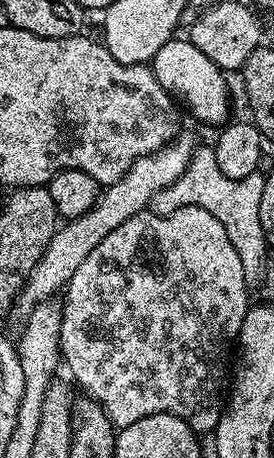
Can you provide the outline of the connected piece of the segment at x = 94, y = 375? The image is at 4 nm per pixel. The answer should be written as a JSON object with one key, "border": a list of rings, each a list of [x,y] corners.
{"border":[[[184,207],[175,209],[170,215],[142,213],[123,221],[115,233],[107,233],[91,253],[87,253],[87,261],[75,269],[75,277],[71,277],[68,287],[64,288],[63,306],[61,308],[61,358],[64,366],[69,366],[73,374],[72,382],[85,389],[84,394],[94,399],[105,410],[114,428],[120,429],[139,421],[143,417],[151,417],[157,413],[171,413],[198,433],[213,433],[217,430],[217,422],[221,420],[223,410],[223,392],[227,387],[227,368],[229,363],[229,346],[238,342],[243,325],[243,317],[247,317],[251,300],[249,300],[250,284],[245,282],[243,261],[239,253],[235,253],[235,245],[231,245],[231,237],[227,237],[227,229],[207,213],[207,209]]]}

